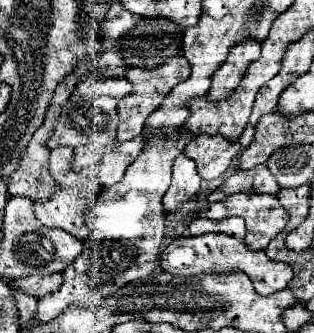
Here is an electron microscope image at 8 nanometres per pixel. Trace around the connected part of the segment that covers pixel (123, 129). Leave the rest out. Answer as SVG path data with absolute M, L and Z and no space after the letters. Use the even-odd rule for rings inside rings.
M175 55L171 59L167 59L163 65L155 67L155 69L141 69L141 67L131 67L127 71L127 79L133 83L133 93L129 93L121 103L119 103L119 129L117 129L117 139L119 141L127 141L137 137L143 131L145 119L157 109L161 107L163 99L167 97L167 93L181 81L185 81L191 73L191 67L187 63L187 59L183 55Z

